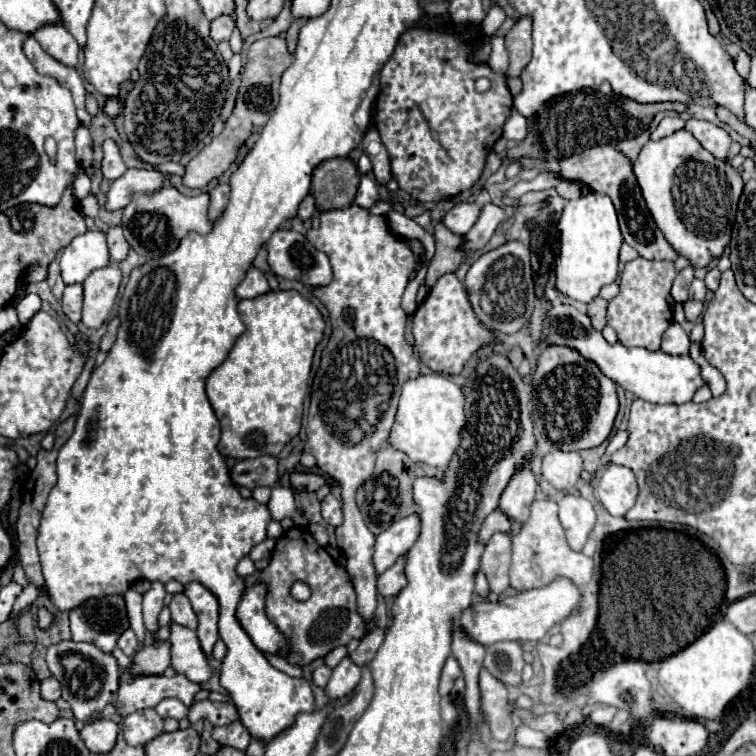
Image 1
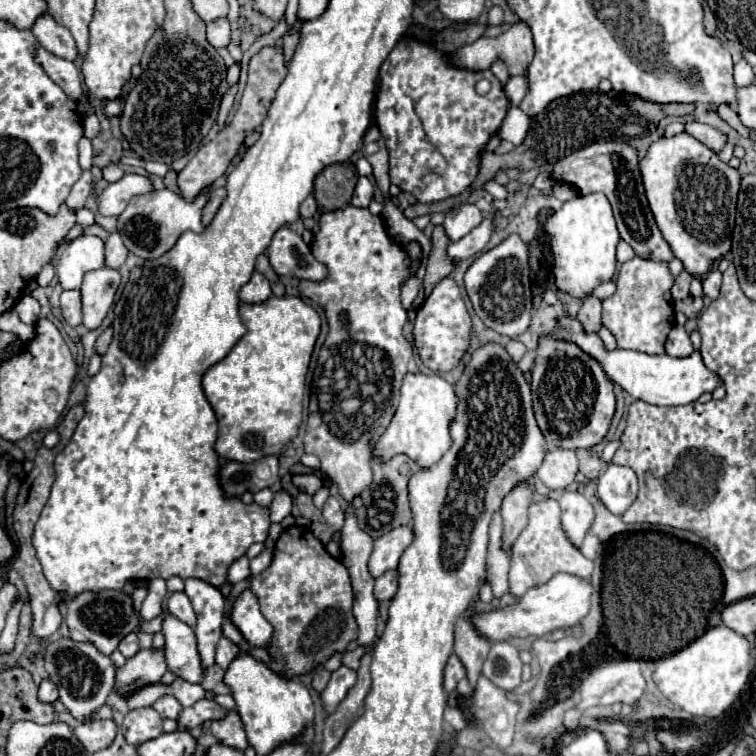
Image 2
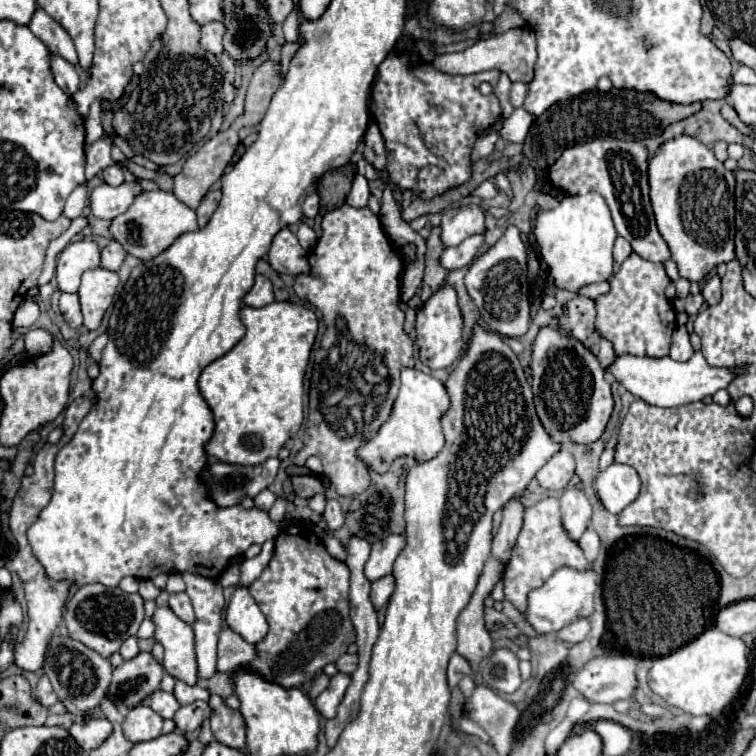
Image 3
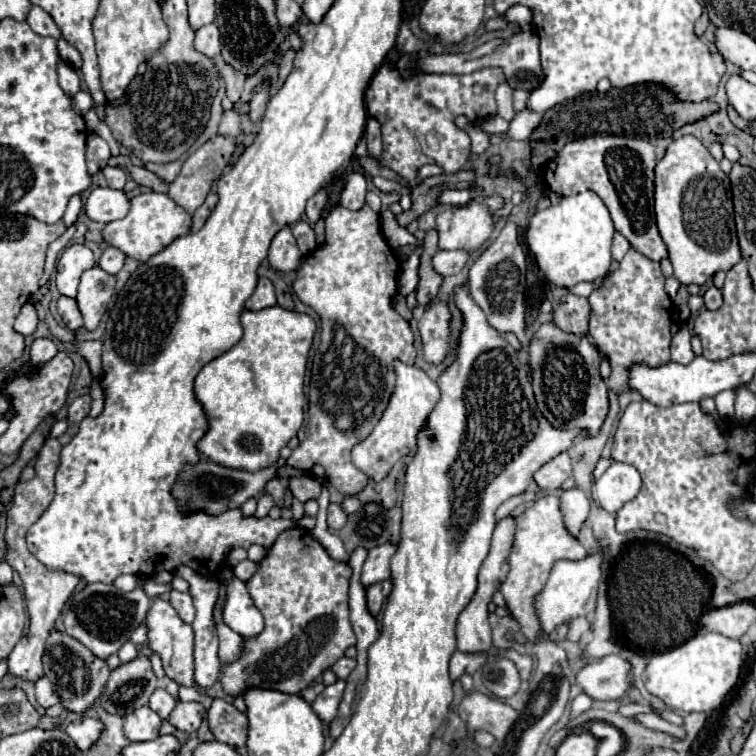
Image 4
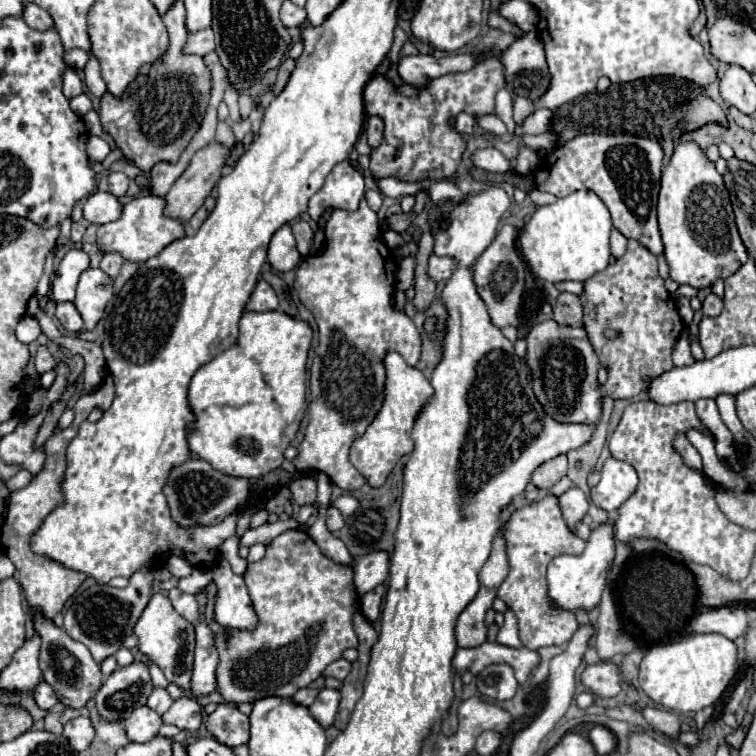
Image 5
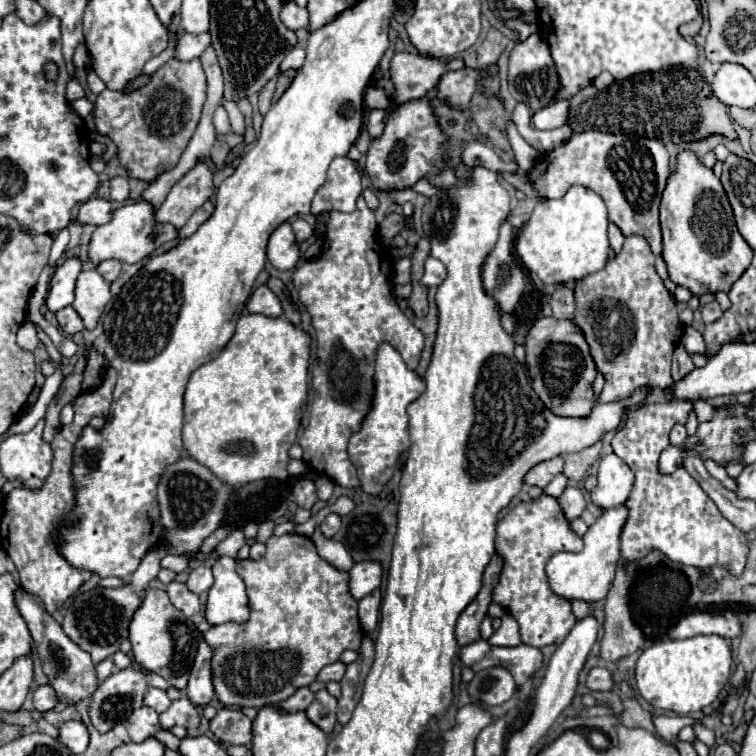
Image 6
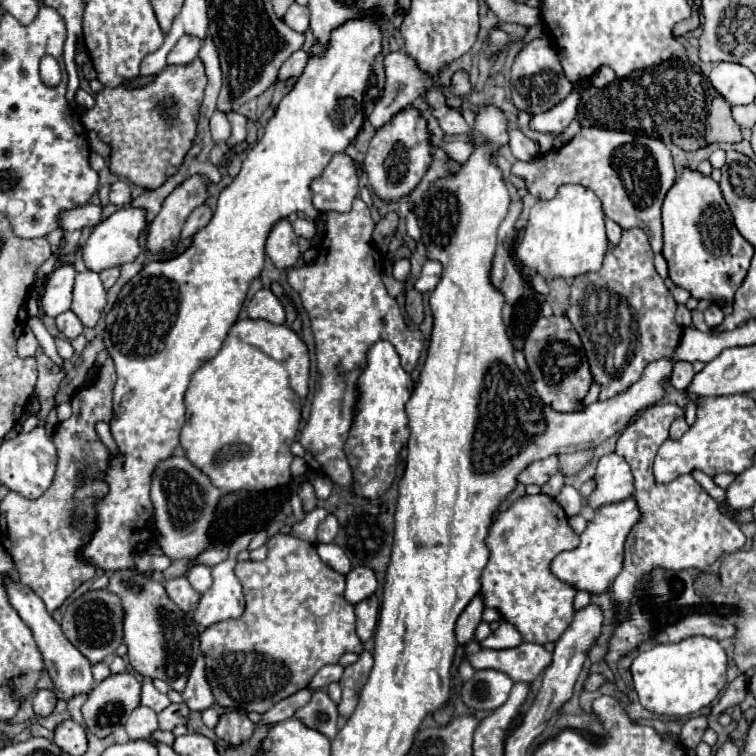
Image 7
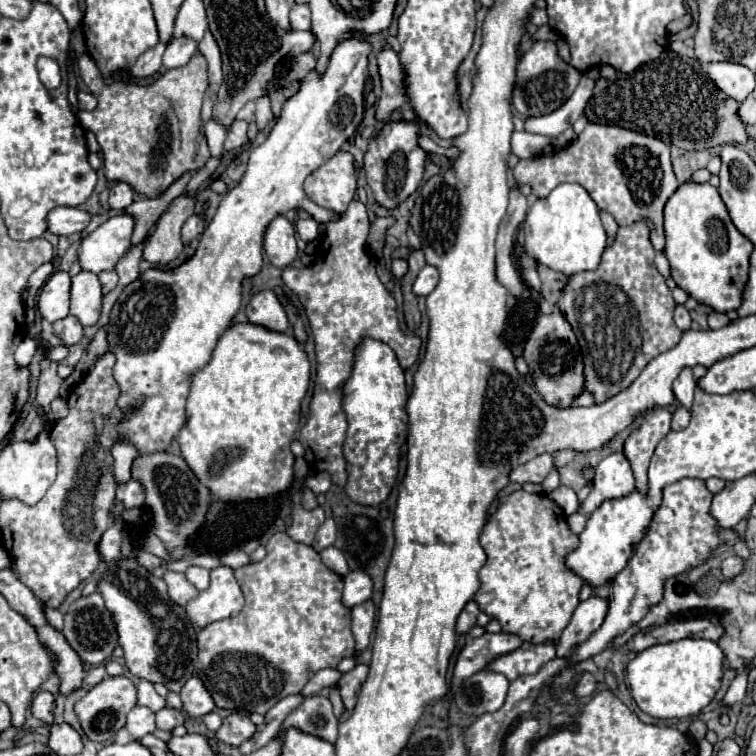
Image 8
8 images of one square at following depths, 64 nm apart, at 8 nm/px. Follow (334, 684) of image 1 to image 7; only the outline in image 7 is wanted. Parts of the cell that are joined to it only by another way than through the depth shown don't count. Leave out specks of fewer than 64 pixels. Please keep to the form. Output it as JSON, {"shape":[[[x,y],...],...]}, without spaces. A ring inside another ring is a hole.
{"shape":[[[324,690],[312,692],[312,700],[300,708],[294,718],[298,718],[302,724],[306,724],[312,730],[318,730],[326,738],[334,738],[338,728],[338,710],[336,704],[330,700],[330,696]]]}

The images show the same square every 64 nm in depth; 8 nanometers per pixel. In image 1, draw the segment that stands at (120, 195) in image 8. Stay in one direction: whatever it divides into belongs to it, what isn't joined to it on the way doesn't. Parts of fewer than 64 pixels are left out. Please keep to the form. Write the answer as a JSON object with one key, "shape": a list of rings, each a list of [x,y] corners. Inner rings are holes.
{"shape":[[[112,140],[104,142],[104,160],[102,160],[102,174],[106,180],[116,180],[126,172],[118,146]]]}

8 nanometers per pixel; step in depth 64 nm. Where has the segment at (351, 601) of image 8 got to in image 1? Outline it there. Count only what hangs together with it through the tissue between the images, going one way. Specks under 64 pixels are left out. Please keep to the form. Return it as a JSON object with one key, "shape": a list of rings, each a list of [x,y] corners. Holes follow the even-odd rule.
{"shape":[[[418,514],[402,518],[400,522],[394,522],[388,530],[378,534],[374,560],[372,560],[376,574],[382,574],[384,570],[388,570],[402,554],[406,554],[408,548],[416,542],[418,534],[420,534]]]}

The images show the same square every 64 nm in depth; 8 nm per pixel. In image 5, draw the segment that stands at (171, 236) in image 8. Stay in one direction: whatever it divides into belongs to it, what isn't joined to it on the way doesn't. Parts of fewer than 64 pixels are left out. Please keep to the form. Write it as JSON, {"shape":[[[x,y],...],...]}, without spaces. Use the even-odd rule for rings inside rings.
{"shape":[[[216,142],[208,144],[206,148],[202,148],[200,152],[196,152],[194,158],[192,158],[192,162],[190,162],[190,166],[184,170],[184,174],[174,182],[174,186],[166,194],[164,214],[168,218],[180,220],[180,222],[188,222],[196,214],[196,210],[204,204],[204,200],[210,196],[210,192],[216,186],[216,182],[220,180],[226,156],[228,156],[228,150],[224,146],[220,146],[220,144],[216,144]]]}

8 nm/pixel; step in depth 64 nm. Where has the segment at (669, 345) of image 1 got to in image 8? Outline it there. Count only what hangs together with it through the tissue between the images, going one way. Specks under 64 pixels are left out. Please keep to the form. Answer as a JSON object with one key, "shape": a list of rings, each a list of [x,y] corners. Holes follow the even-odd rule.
{"shape":[[[682,370],[680,376],[674,382],[674,394],[676,398],[690,410],[692,408],[692,398],[696,390],[696,380],[692,378],[692,370]]]}

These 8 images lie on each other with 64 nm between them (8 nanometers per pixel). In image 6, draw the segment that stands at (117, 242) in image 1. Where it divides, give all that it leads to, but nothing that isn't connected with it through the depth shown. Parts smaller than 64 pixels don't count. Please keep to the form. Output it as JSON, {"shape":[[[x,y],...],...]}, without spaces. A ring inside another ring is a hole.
{"shape":[[[108,260],[108,262],[102,262],[96,270],[100,272],[100,276],[102,276],[106,282],[112,284],[112,282],[118,278],[118,274],[120,274],[120,262],[118,262],[118,260]]]}

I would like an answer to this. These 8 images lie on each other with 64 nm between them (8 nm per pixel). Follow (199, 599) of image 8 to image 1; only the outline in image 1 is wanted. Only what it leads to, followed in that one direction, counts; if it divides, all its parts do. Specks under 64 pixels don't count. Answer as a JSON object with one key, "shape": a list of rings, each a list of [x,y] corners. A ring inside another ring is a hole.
{"shape":[[[260,582],[254,584],[250,590],[242,594],[236,608],[236,618],[258,650],[276,654],[286,646],[286,638],[266,618],[264,598],[266,598],[266,588]]]}

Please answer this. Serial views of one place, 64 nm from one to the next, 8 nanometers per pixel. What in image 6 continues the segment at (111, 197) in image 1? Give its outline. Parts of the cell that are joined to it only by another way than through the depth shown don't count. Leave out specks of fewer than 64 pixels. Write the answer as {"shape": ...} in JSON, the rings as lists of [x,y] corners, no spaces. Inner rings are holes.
{"shape":[[[90,198],[88,202],[84,202],[78,210],[78,224],[92,224],[92,226],[100,226],[104,222],[108,222],[108,218],[112,218],[112,210],[110,210],[110,202],[102,200],[102,198]]]}

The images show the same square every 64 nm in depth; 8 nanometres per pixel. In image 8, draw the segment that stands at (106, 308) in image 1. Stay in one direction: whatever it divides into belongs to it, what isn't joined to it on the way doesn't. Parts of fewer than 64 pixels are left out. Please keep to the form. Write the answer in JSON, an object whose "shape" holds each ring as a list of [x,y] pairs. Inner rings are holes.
{"shape":[[[80,272],[72,278],[70,288],[70,314],[80,320],[82,326],[94,326],[100,318],[102,288],[100,280],[92,272]]]}

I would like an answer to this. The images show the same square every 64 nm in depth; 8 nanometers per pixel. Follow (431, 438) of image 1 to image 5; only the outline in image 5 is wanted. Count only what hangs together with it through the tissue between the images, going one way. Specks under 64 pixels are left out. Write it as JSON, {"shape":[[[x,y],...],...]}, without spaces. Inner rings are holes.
{"shape":[[[388,352],[384,356],[384,368],[386,368],[384,402],[374,420],[370,422],[370,426],[366,428],[366,432],[358,436],[350,446],[350,462],[356,466],[356,470],[366,478],[366,482],[372,488],[380,488],[386,482],[392,468],[396,466],[396,462],[402,458],[402,454],[412,452],[414,446],[410,436],[412,422],[416,420],[420,406],[424,406],[424,402],[432,396],[432,386],[428,378],[420,370],[408,366],[404,358],[400,358],[400,354]]]}

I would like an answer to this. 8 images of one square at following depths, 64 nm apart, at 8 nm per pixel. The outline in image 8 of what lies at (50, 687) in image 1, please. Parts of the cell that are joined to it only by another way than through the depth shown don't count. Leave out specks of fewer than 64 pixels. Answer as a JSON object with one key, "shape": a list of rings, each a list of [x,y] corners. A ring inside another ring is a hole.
{"shape":[[[38,692],[32,700],[32,716],[38,718],[42,724],[52,724],[54,716],[52,716],[52,708],[54,708],[54,696],[50,692]]]}

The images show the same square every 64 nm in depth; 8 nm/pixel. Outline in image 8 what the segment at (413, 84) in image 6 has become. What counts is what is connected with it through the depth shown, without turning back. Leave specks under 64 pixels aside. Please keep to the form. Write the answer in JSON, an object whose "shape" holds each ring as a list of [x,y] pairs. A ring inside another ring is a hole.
{"shape":[[[384,48],[382,52],[376,54],[378,60],[378,72],[382,80],[382,96],[380,104],[376,110],[378,120],[386,120],[392,110],[400,108],[406,98],[404,98],[404,70],[400,70],[400,60],[398,54],[390,48]]]}

